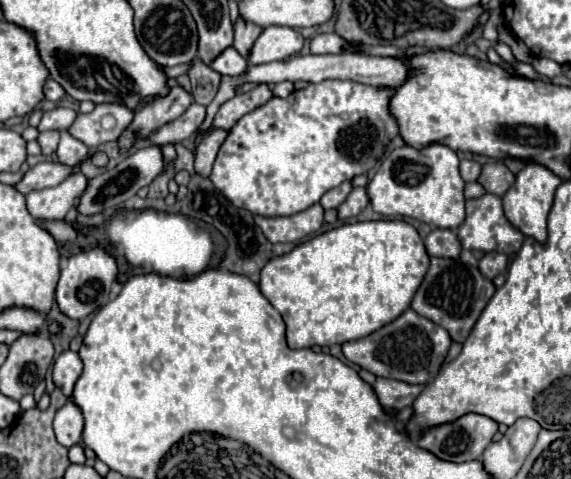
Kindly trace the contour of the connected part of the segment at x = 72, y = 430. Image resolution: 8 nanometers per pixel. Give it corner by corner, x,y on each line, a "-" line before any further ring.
68,400
68,404
64,404
64,408
60,408
54,416
56,440
66,448
80,444
82,442
82,428
84,428
82,410
72,400

